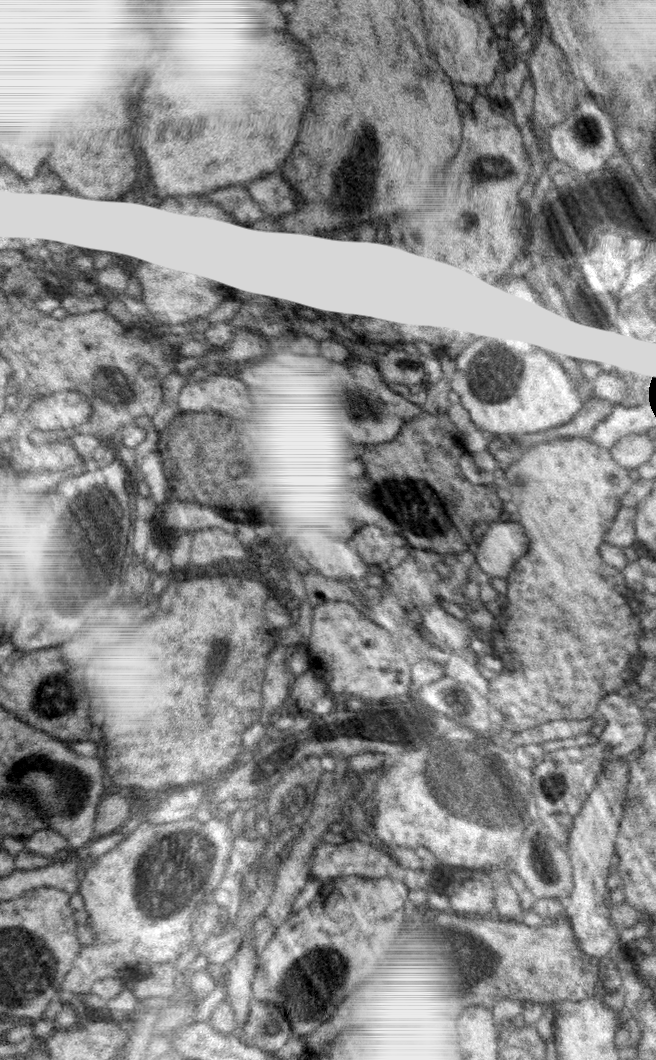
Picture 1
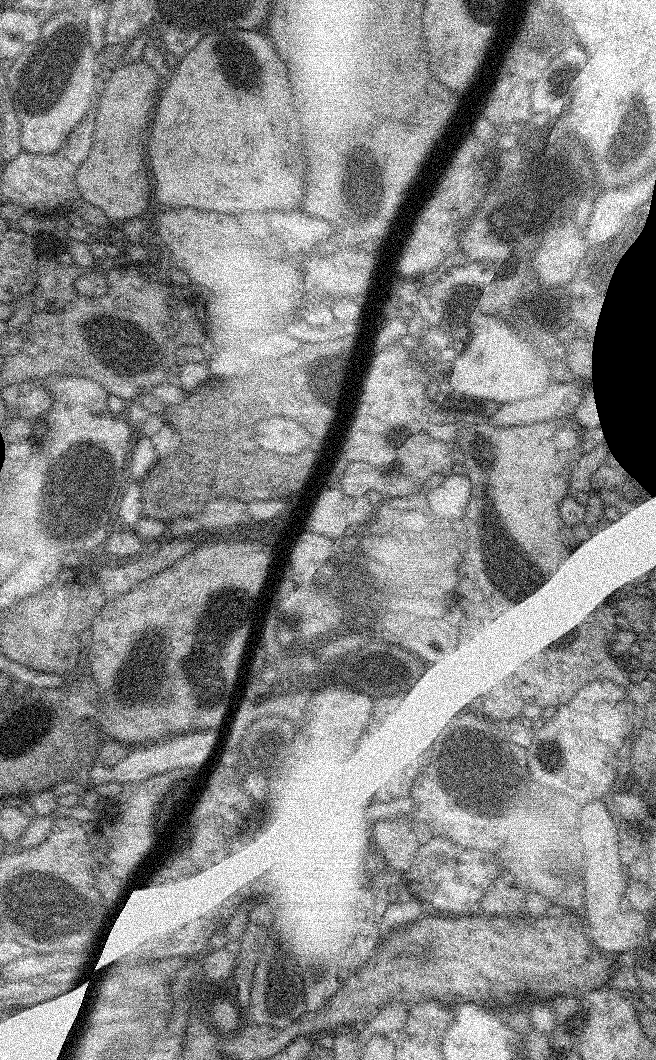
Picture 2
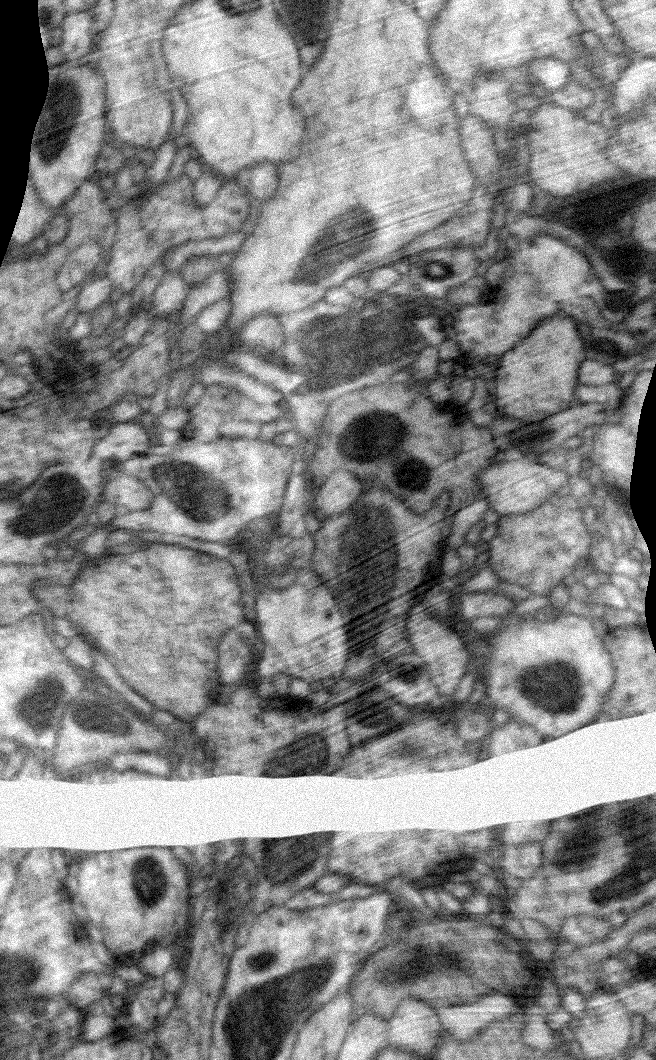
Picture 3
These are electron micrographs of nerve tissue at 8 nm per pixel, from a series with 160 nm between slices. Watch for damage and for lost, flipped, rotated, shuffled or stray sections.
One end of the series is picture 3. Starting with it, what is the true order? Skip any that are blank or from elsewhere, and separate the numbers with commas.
3, 1, 2

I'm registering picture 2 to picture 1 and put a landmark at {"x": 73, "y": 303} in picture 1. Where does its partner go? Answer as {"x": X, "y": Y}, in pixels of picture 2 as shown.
{"x": 95, "y": 265}

